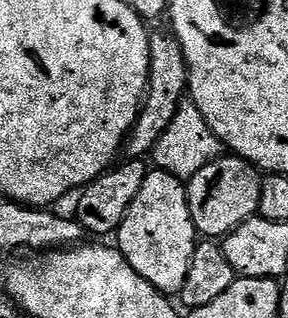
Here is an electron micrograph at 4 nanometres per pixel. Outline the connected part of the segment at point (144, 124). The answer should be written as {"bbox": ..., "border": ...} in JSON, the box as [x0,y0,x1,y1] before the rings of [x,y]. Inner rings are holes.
{"bbox":[124,30,188,160],"border":[[[169,30],[150,31],[148,61],[150,76],[146,82],[146,97],[142,101],[142,110],[138,113],[134,128],[124,143],[126,159],[145,160],[153,152],[156,141],[164,137],[168,125],[172,125],[172,120],[176,118],[176,109],[180,109],[188,95],[188,65],[184,61],[184,49],[180,49],[180,41],[173,33]]]}

